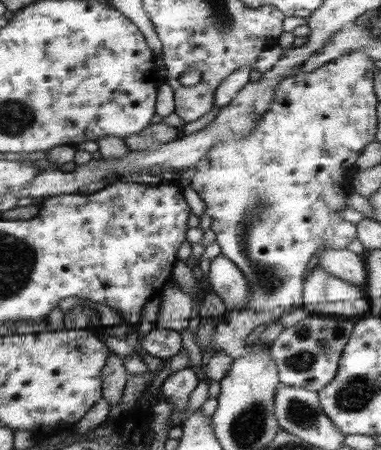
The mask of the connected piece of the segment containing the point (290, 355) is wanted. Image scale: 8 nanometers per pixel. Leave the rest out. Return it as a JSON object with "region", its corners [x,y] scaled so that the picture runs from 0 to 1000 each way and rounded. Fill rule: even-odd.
{"region":[[[811,700],[740,740],[709,762],[706,782],[724,804],[732,851],[761,860],[837,871],[885,827],[885,802],[913,760],[927,722],[892,702],[837,704]]]}

